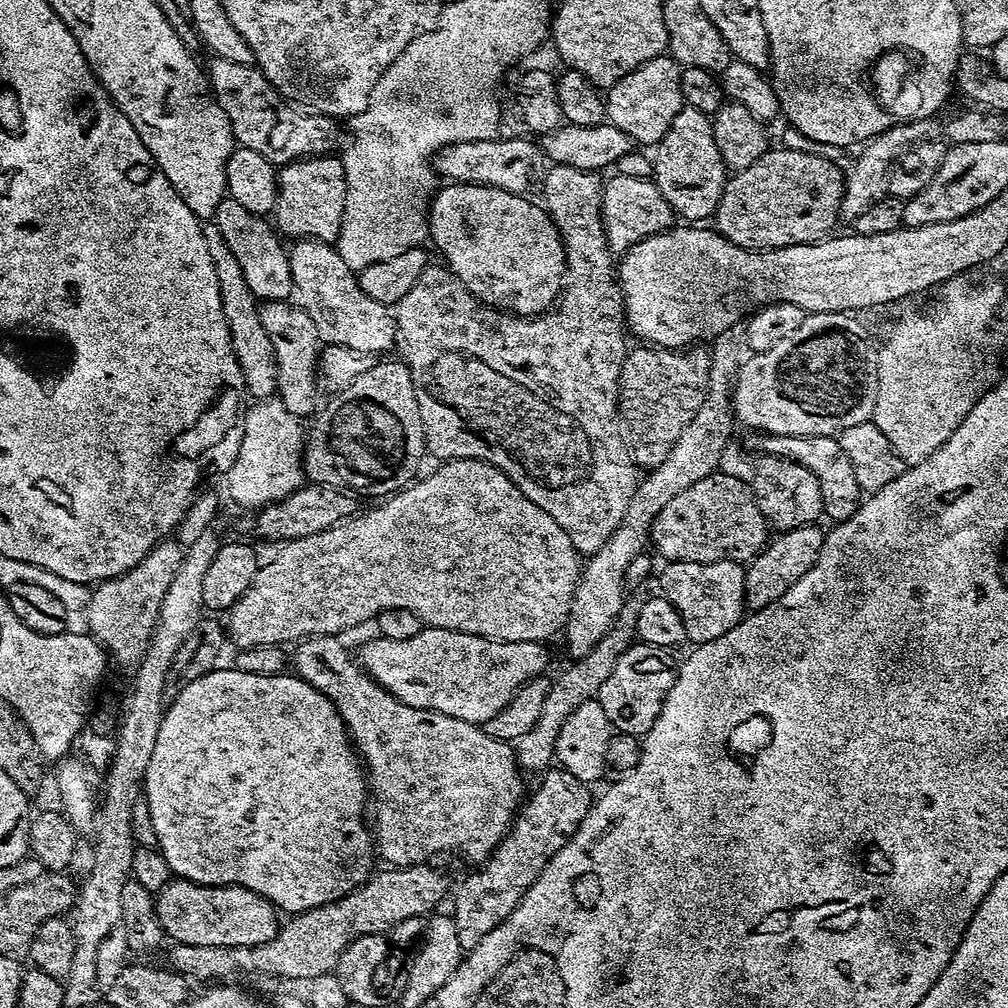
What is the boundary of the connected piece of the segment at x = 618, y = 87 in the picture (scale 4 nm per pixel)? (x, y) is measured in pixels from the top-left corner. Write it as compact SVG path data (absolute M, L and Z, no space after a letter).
M671 55L655 56L630 70L606 92L606 120L637 145L655 146L670 128L681 108L685 107L680 89L681 65Z

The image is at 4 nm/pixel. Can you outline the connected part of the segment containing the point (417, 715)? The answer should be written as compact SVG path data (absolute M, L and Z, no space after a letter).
M305 636L291 649L293 652L290 652L290 668L301 680L310 686L314 686L314 690L318 690L322 695L328 697L347 729L347 738L351 741L351 747L358 753L363 767L366 769L366 792L370 797L370 833L379 859L381 856L385 860L383 862L385 865L394 868L409 868L415 864L429 863L433 859L431 856L436 856L439 852L461 852L472 863L472 866L483 864L489 854L500 845L505 834L508 833L526 796L523 780L525 777L522 775L520 763L516 760L513 745L507 740L490 738L490 734L486 734L479 724L462 722L462 718L450 718L450 714L438 714L434 710L422 710L421 708L406 706L406 702L390 695L373 676L368 675L360 667L354 659L353 653L352 656L348 653L348 648L342 641L343 639L340 636Z

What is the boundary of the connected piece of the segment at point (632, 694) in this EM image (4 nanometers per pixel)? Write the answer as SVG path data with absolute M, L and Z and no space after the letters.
M639 642L620 655L614 670L610 670L610 678L602 682L598 693L602 710L606 710L606 718L610 718L616 732L642 738L654 726L654 718L658 718L662 702L666 702L676 681L677 669L672 668L668 656L665 649Z

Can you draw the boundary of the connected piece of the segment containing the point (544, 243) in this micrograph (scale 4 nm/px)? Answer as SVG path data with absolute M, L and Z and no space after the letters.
M461 182L445 183L445 188L435 193L430 200L430 211L426 217L430 240L436 243L438 251L444 255L443 263L470 289L483 304L491 308L498 308L518 316L539 316L541 312L549 311L555 305L564 282L564 244L560 240L554 222L548 217L539 203L531 204L527 195L518 192L507 192L498 188L491 188L488 184L464 184Z

